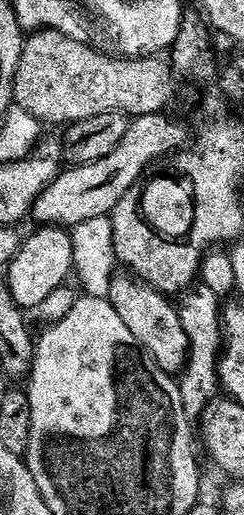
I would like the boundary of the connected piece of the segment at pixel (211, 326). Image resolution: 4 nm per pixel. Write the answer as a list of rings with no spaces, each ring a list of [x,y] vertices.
[[[197,283],[179,297],[178,307],[182,330],[188,339],[188,364],[178,383],[182,394],[182,406],[189,421],[199,421],[211,400],[221,395],[220,354],[222,351],[222,300],[210,290],[210,286]]]

